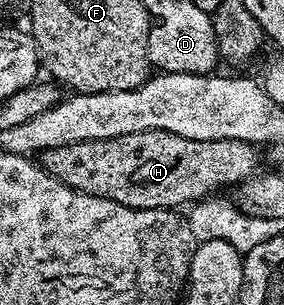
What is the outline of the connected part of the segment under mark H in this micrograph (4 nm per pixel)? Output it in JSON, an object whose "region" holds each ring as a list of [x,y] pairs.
{"region":[[[145,130],[137,134],[121,134],[121,138],[105,138],[104,140],[90,140],[89,142],[73,142],[69,146],[57,146],[49,148],[42,153],[41,164],[46,168],[47,173],[53,178],[57,178],[65,186],[69,186],[75,192],[84,192],[90,196],[97,198],[105,198],[117,202],[126,208],[144,208],[145,210],[153,210],[154,208],[170,208],[172,210],[182,209],[182,204],[188,206],[194,205],[196,202],[203,202],[208,199],[218,188],[234,189],[243,183],[244,180],[250,180],[252,176],[260,171],[259,156],[256,145],[246,144],[240,140],[198,140],[197,138],[181,138],[181,134],[173,134],[172,132],[162,132],[161,130]]]}

